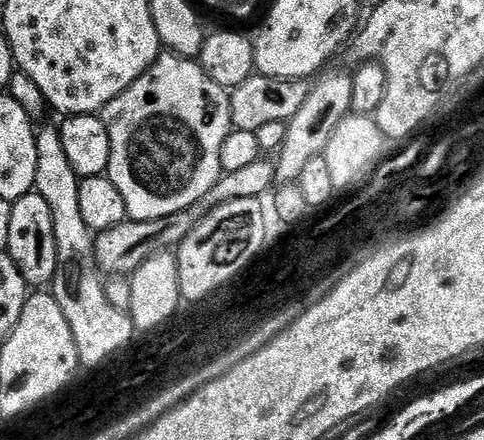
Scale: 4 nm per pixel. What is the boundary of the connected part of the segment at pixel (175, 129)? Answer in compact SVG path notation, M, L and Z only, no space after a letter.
M162 53L152 68L127 92L115 96L99 117L111 136L111 160L107 177L123 196L127 215L132 221L146 222L183 212L208 199L223 173L220 166L220 149L233 130L229 94L226 87L215 84L201 66L200 61L180 58L178 54Z

